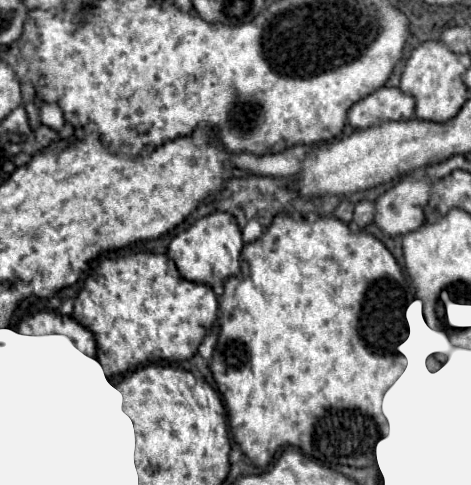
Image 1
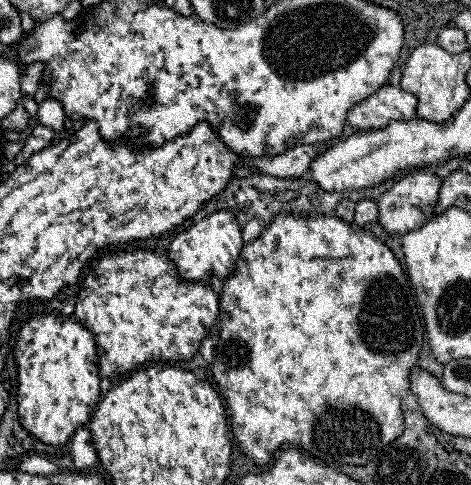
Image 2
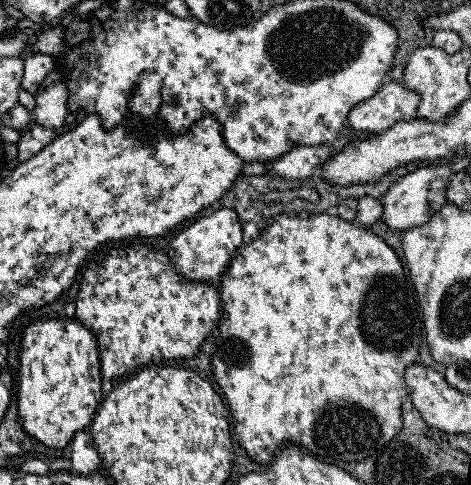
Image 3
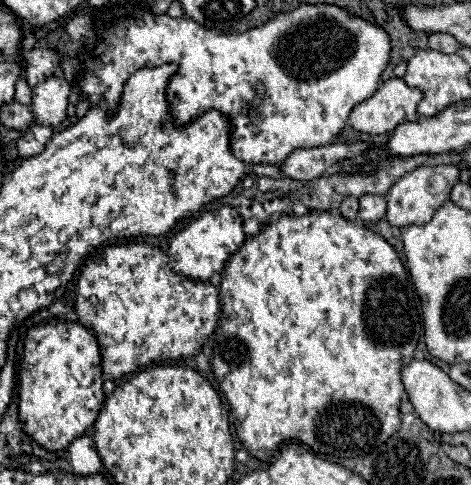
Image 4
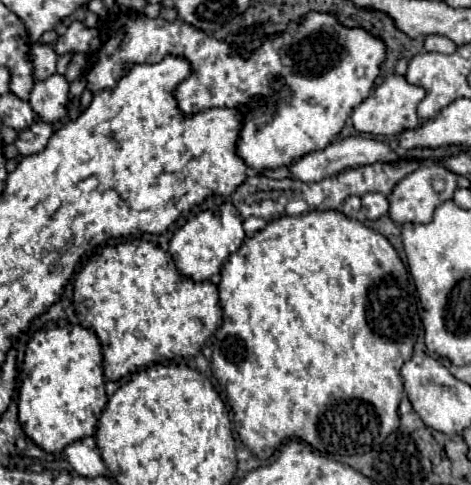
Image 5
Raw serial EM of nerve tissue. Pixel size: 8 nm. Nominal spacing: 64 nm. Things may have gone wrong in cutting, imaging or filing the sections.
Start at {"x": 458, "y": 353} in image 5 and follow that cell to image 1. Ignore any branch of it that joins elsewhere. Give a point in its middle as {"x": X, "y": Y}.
{"x": 453, "y": 264}

